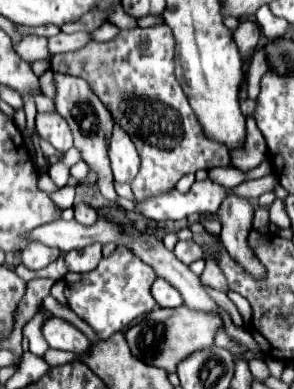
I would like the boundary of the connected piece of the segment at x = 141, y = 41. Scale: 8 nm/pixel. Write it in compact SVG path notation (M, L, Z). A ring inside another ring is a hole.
M156 24L150 28L136 26L120 30L114 40L90 42L84 50L52 56L52 70L84 78L110 110L114 122L132 138L142 158L140 172L132 182L132 192L138 200L174 188L184 174L230 164L228 148L204 134L174 74L174 48L172 28L168 24Z

